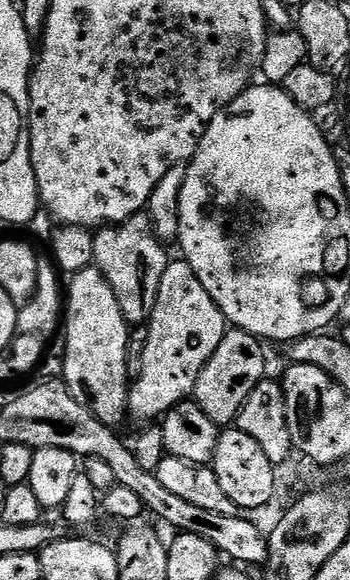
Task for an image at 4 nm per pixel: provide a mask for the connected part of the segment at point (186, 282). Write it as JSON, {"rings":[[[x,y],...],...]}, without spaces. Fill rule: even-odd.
{"rings":[[[173,258],[170,259],[167,270],[163,270],[163,282],[159,282],[159,298],[155,298],[155,310],[147,327],[147,346],[139,357],[141,369],[138,372],[136,369],[135,379],[129,389],[129,416],[132,419],[145,420],[141,422],[157,422],[165,413],[192,397],[193,387],[203,366],[211,358],[211,354],[215,354],[219,342],[225,336],[227,321],[211,294],[203,290],[203,282],[199,282],[195,270],[191,270],[184,258]]]}

